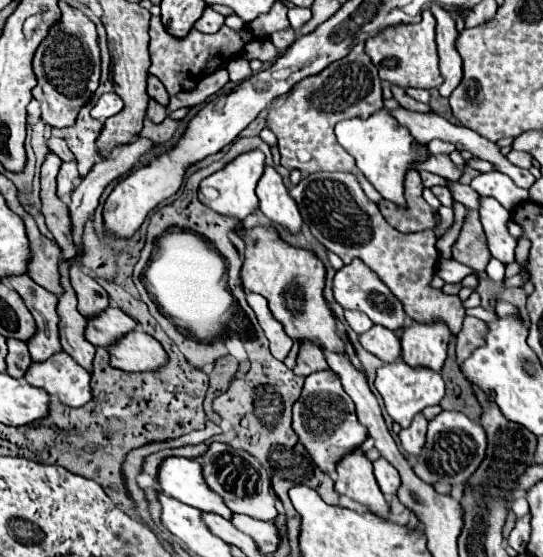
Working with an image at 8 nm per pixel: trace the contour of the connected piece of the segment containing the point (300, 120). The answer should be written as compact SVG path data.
M363 43L355 45L351 53L321 73L299 81L289 93L277 97L269 105L267 127L275 133L281 151L281 165L289 171L297 169L303 175L315 171L355 171L353 157L337 143L333 127L343 119L369 117L383 107L381 79L375 65L363 53Z

